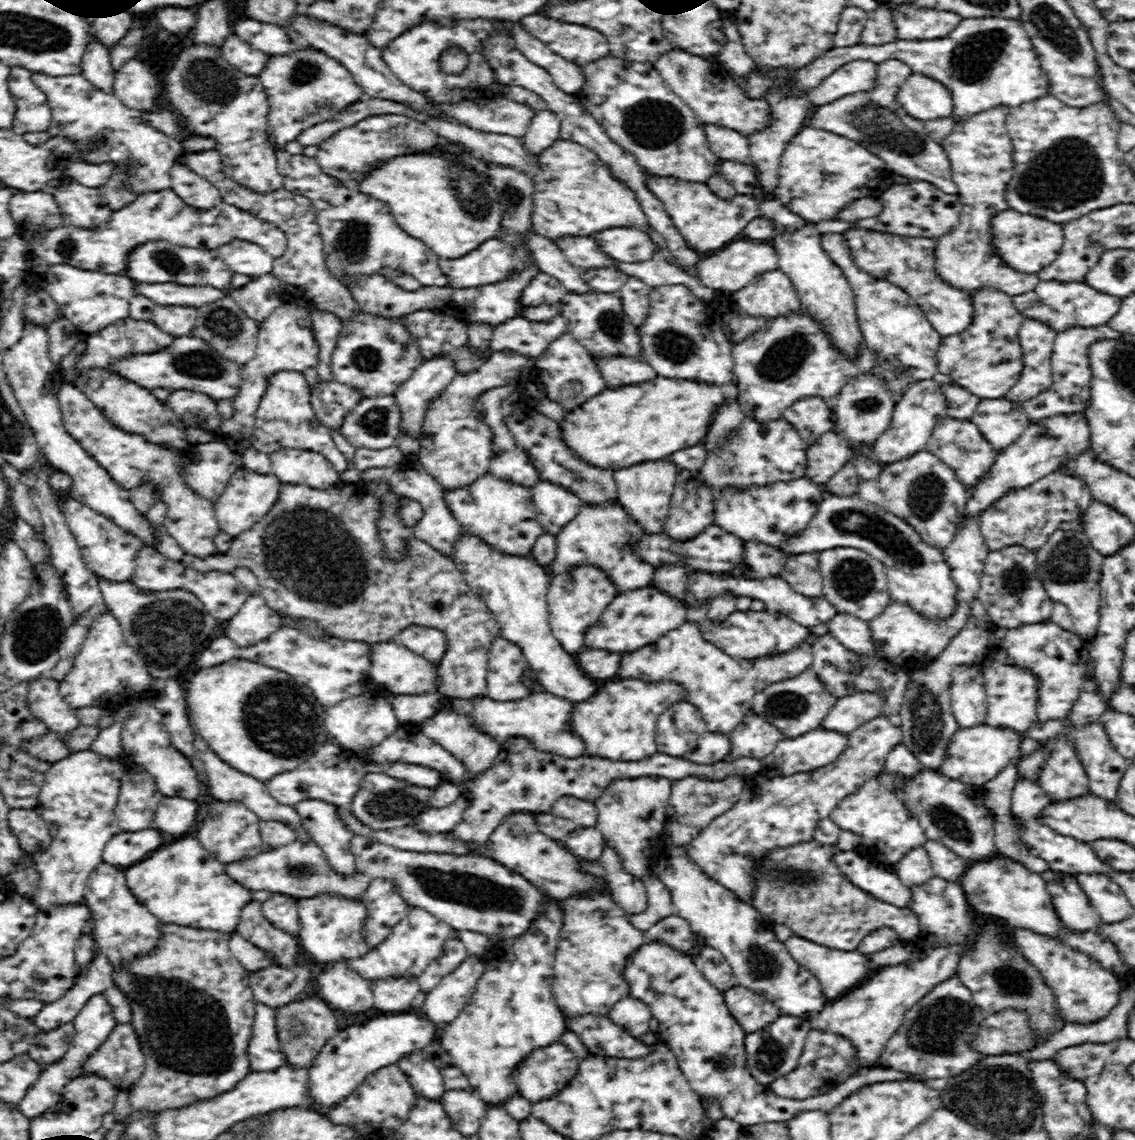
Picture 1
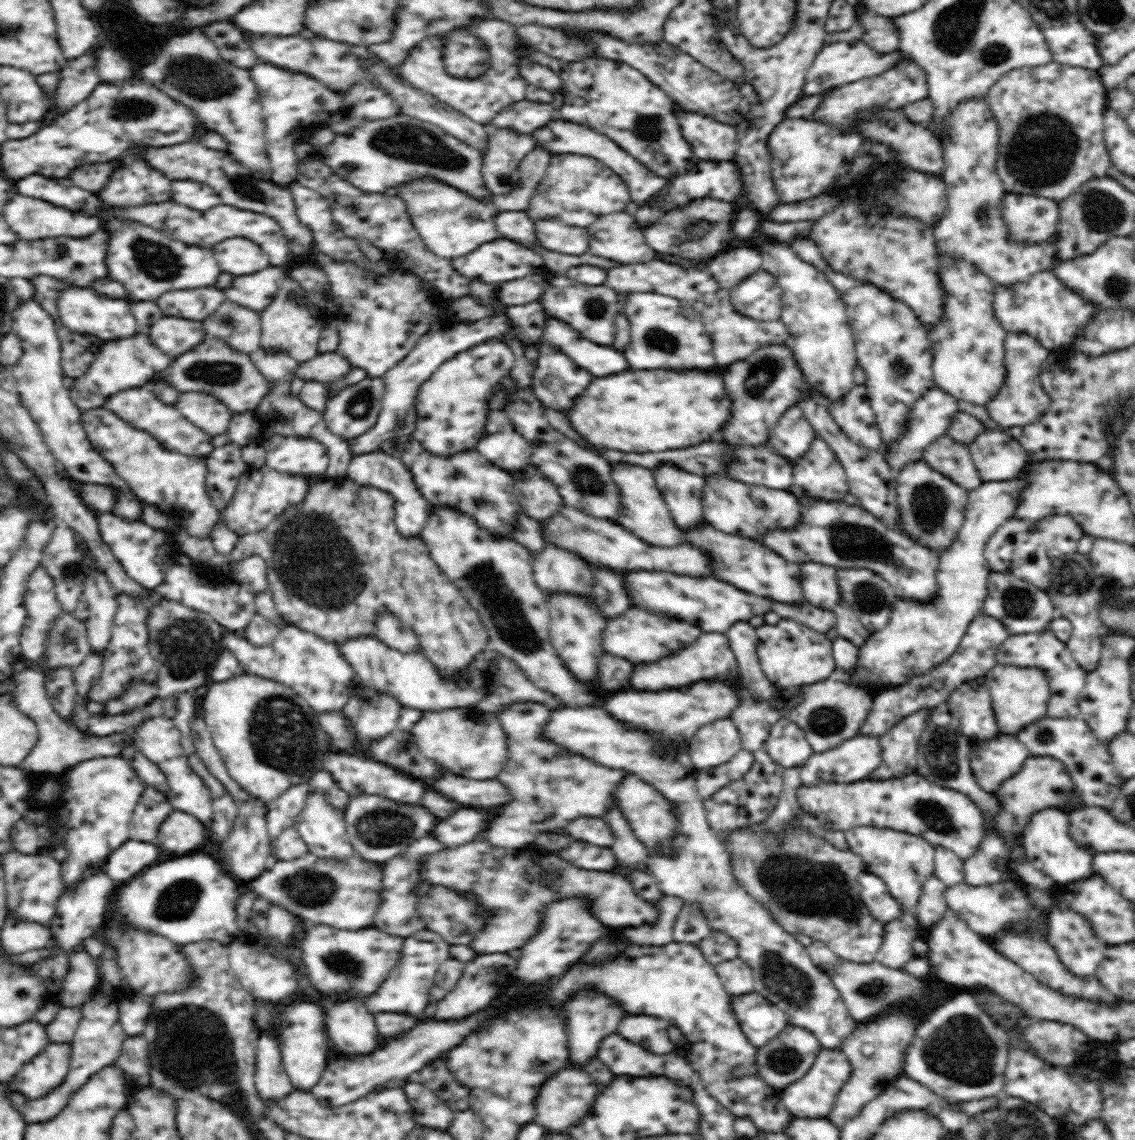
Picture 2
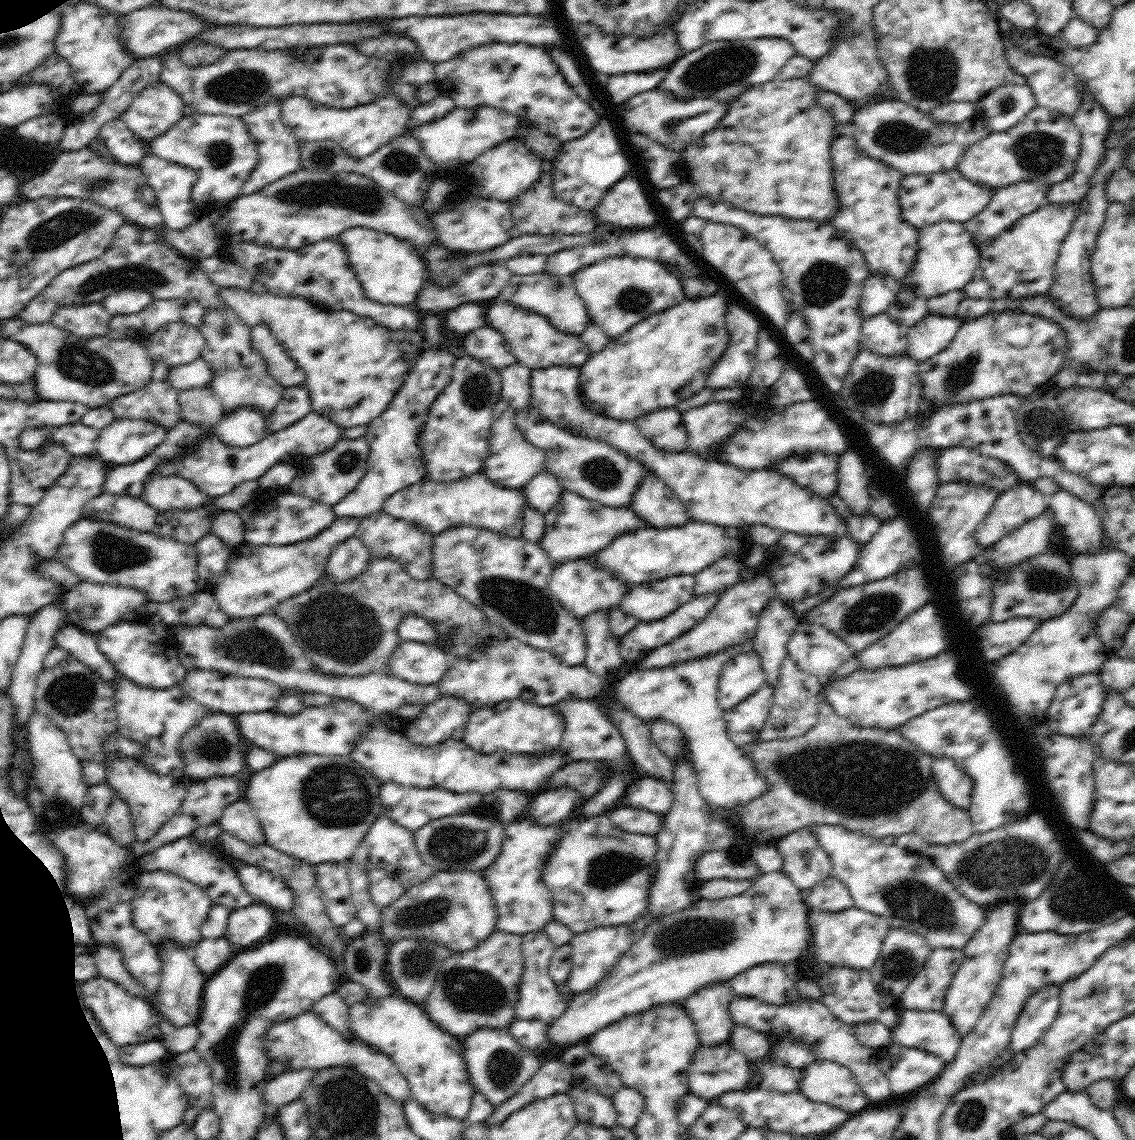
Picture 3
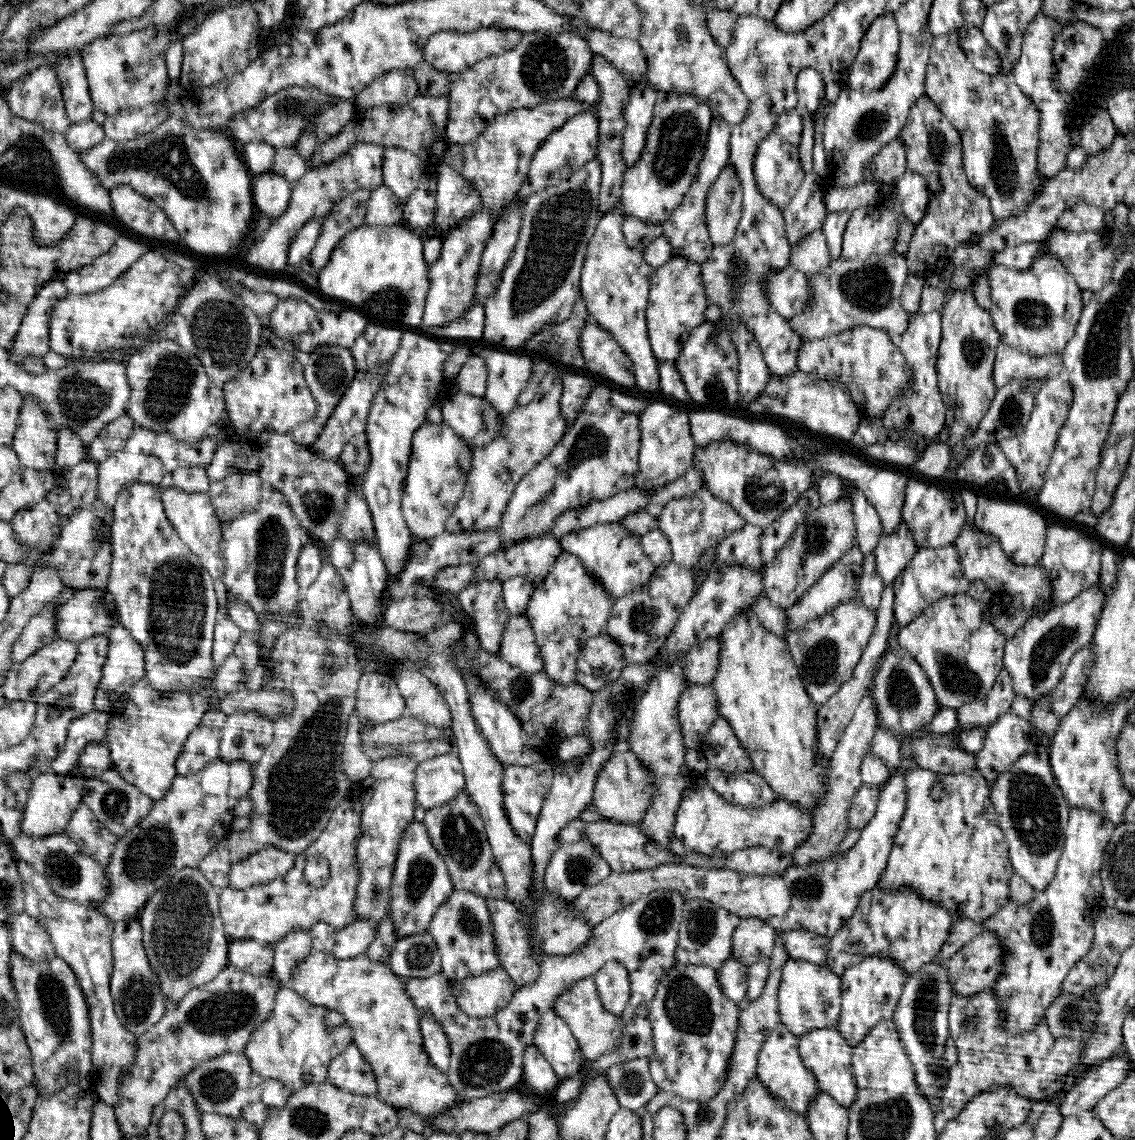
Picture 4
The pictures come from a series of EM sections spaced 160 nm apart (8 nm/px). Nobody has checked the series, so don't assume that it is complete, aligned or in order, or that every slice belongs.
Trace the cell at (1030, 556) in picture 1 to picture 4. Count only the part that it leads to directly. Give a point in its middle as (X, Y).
(612, 981)

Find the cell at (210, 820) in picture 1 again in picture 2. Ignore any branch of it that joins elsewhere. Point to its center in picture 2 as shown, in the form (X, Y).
(246, 850)

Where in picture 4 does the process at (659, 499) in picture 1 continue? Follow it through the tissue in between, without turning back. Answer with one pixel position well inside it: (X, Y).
(600, 663)

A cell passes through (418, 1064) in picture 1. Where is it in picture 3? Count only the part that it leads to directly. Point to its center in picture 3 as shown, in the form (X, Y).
(590, 1107)

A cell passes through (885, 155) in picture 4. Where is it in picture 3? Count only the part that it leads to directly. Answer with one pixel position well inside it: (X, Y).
(91, 320)

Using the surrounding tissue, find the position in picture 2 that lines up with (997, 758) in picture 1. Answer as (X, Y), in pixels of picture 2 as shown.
(999, 774)

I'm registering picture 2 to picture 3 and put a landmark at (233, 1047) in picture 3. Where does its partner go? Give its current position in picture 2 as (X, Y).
(119, 956)

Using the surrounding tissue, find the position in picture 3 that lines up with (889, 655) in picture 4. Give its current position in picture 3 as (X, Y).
(616, 227)

